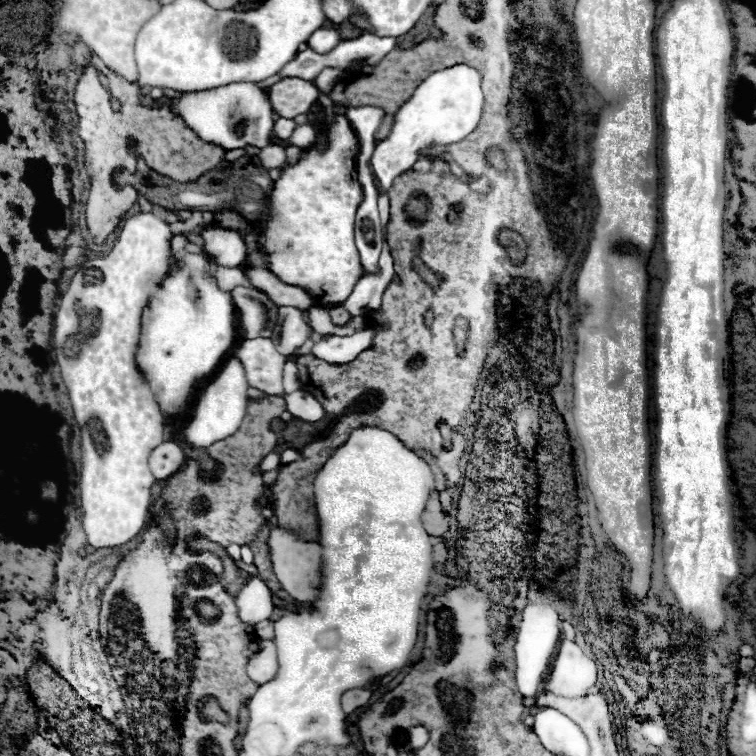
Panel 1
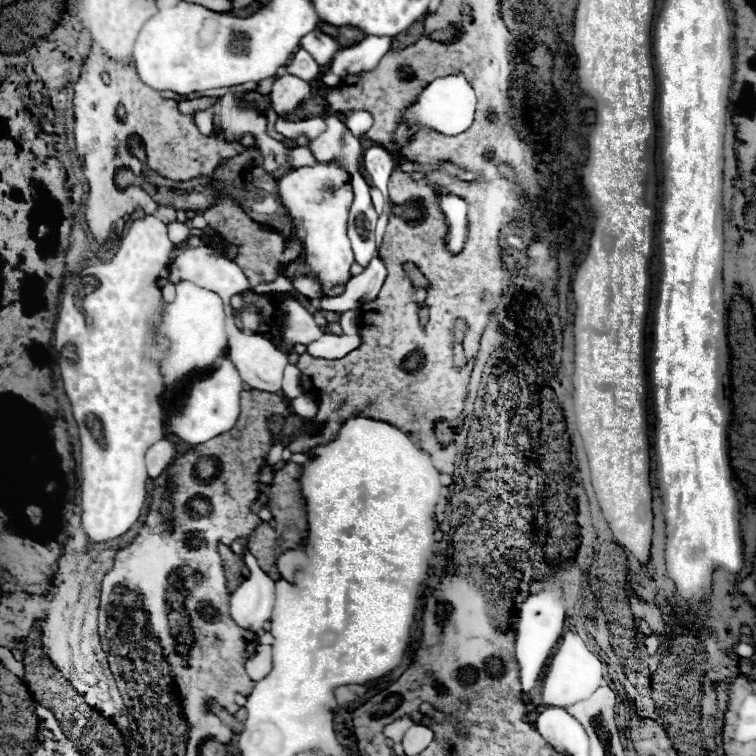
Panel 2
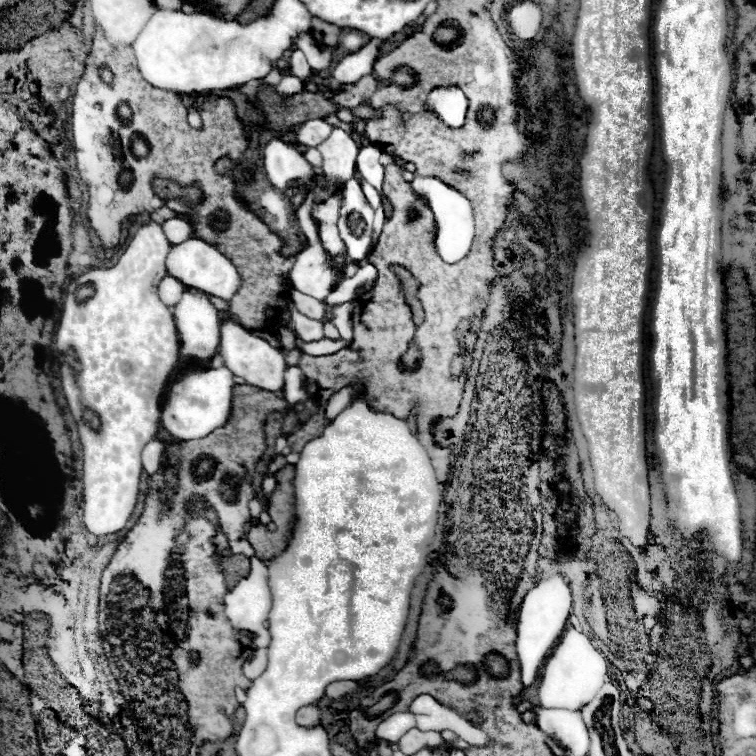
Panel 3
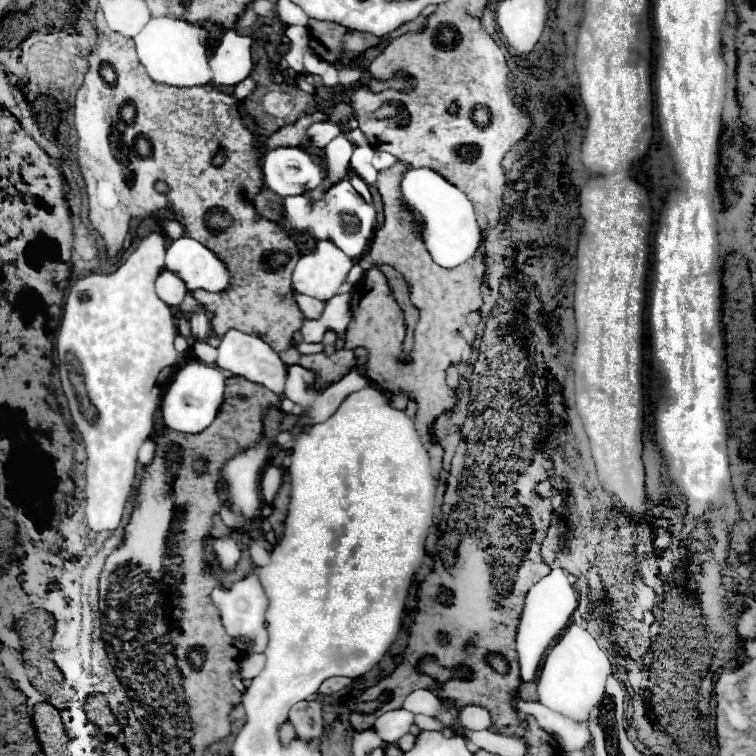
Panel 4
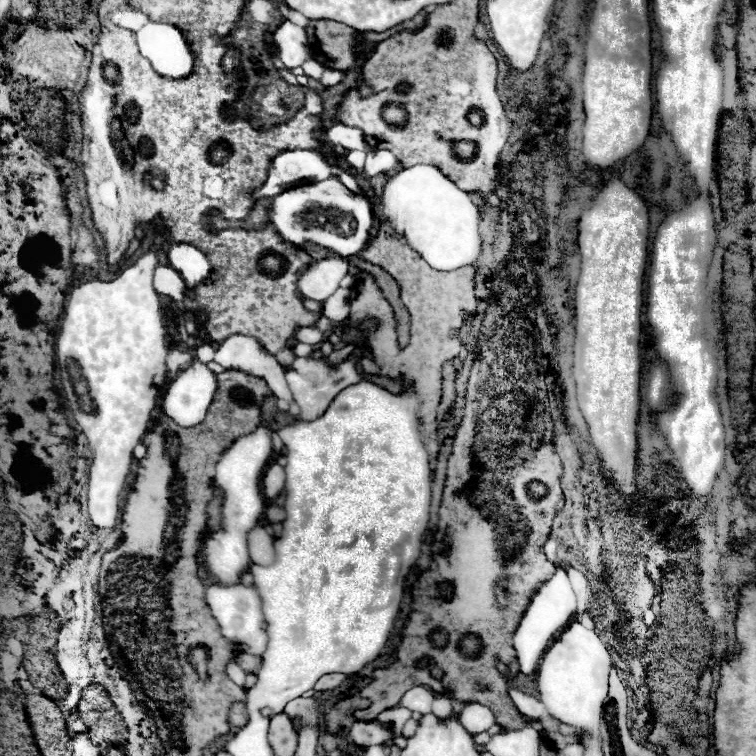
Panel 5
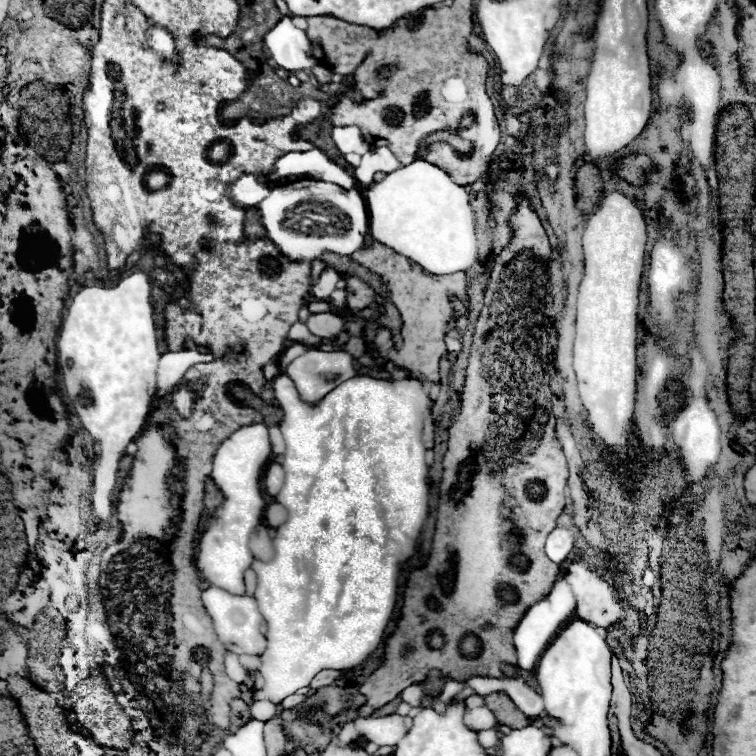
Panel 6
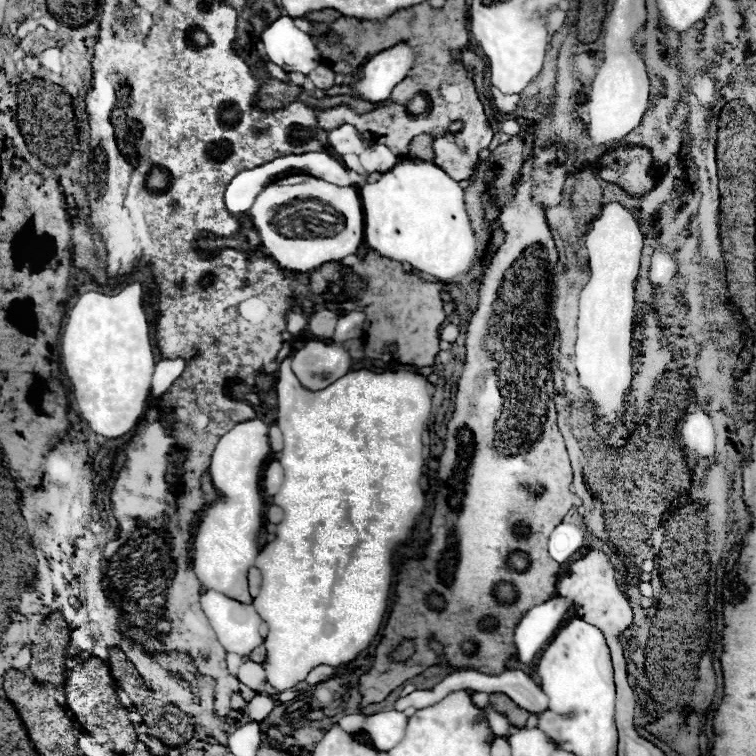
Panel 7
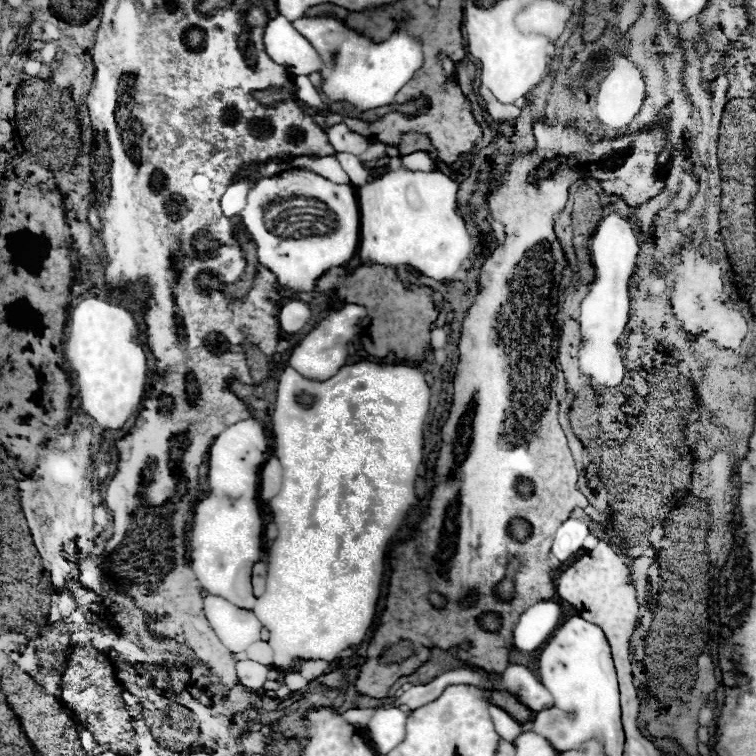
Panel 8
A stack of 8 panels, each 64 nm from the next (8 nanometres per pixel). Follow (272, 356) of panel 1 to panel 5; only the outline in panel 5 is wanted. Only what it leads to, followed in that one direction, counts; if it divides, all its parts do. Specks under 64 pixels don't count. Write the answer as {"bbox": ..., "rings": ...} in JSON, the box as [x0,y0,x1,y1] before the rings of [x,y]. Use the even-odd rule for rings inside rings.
{"bbox":[214,334,294,406],"rings":[[[234,334],[226,338],[218,346],[214,362],[218,362],[224,368],[234,368],[234,370],[242,370],[246,374],[264,378],[276,398],[288,400],[294,406],[292,394],[284,378],[284,372],[286,372],[284,366],[276,358],[268,358],[266,350],[254,338],[242,336],[242,334]]]}

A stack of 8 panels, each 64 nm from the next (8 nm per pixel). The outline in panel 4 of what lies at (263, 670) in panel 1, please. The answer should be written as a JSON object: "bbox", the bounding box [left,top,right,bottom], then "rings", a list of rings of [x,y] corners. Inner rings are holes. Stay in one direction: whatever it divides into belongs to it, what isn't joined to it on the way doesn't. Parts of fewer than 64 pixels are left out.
{"bbox":[242,652,266,680],"rings":[[[260,652],[260,654],[252,654],[244,664],[242,664],[242,676],[244,678],[248,678],[248,680],[252,680],[252,678],[256,678],[262,670],[264,670],[264,664],[266,664],[266,656]]]}

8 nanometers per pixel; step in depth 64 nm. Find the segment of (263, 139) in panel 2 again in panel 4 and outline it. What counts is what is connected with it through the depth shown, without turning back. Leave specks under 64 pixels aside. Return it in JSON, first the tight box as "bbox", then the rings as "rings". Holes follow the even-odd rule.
{"bbox":[264,146,324,196],"rings":[[[278,146],[264,156],[266,186],[280,196],[298,196],[316,188],[324,178],[324,168],[312,164],[310,154]]]}

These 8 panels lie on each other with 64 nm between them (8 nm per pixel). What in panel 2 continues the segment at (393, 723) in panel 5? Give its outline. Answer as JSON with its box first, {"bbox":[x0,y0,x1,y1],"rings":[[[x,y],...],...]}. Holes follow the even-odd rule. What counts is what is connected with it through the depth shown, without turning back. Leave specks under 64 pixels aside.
{"bbox":[384,718,414,746],"rings":[[[402,718],[402,720],[398,720],[398,722],[390,724],[390,726],[386,726],[384,734],[386,734],[388,738],[392,738],[392,740],[394,740],[395,746],[399,746],[404,733],[406,732],[406,728],[408,728],[408,726],[412,726],[412,724],[414,724],[414,722],[412,722],[410,718]]]}

